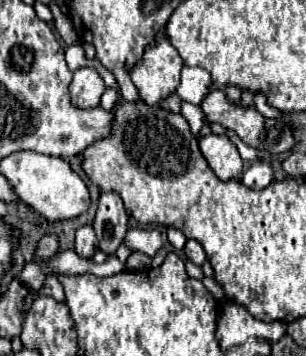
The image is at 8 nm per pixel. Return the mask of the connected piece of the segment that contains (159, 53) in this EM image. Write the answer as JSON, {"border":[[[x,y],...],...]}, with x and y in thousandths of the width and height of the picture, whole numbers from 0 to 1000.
{"border":[[[526,76],[467,166],[428,199],[428,222],[461,261],[461,278],[480,295],[507,295],[546,278],[578,250],[592,188],[598,166],[546,115],[539,81]]]}

